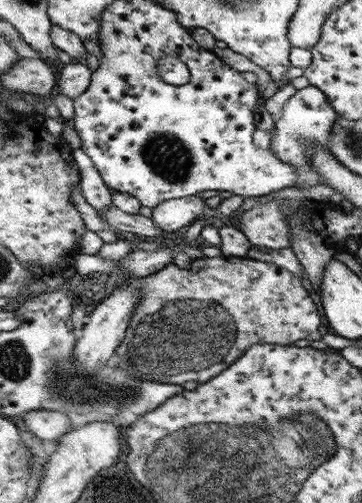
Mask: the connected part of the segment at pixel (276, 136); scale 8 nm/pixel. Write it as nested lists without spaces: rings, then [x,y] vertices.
[[[313,85],[298,89],[284,104],[280,118],[275,119],[275,132],[271,137],[270,149],[280,161],[292,165],[297,171],[299,176],[295,185],[291,185],[291,187],[296,186],[298,189],[306,187],[308,189],[320,183],[327,185],[326,178],[314,168],[314,162],[311,161],[311,147],[320,144],[331,152],[329,135],[337,117],[335,108],[327,98],[327,94]]]

